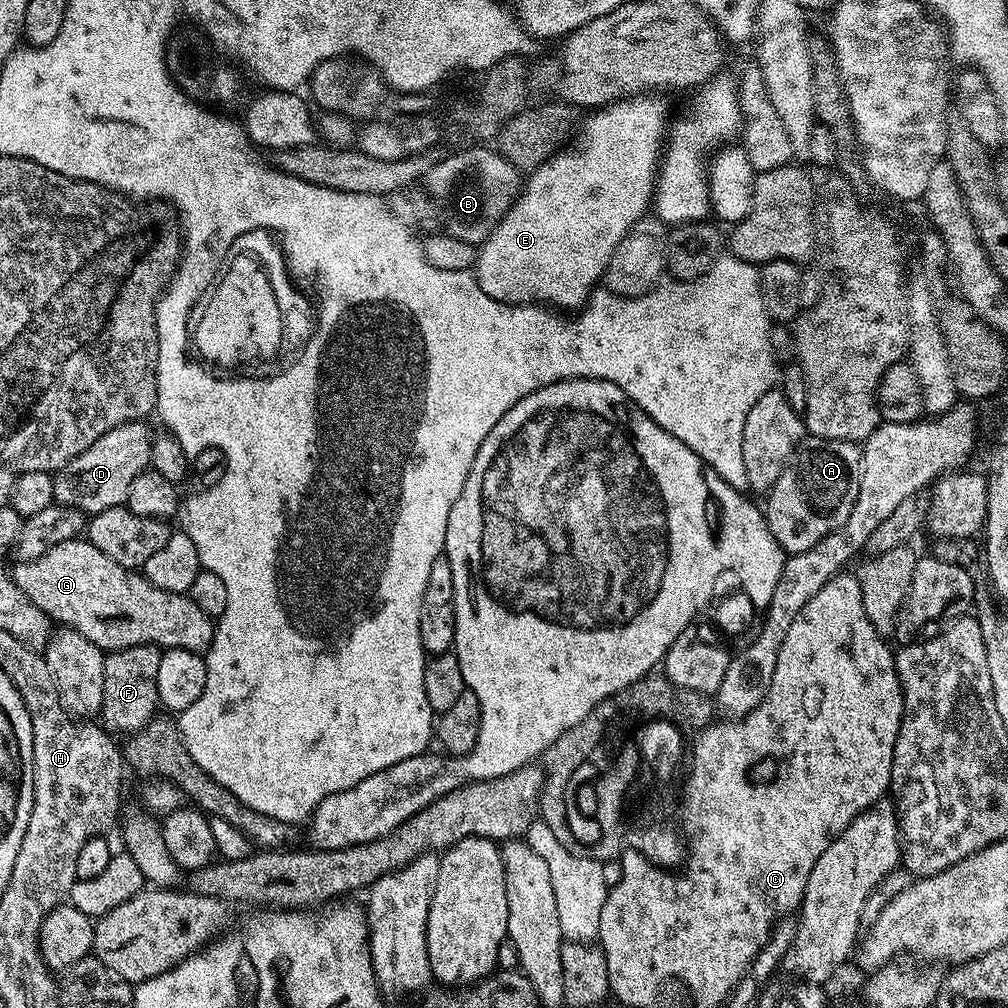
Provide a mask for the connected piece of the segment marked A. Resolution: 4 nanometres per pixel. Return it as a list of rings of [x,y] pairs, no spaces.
[[[808,436],[797,444],[792,457],[766,494],[762,511],[770,534],[791,554],[810,550],[826,534],[838,530],[858,498],[861,445],[851,440],[827,440]]]

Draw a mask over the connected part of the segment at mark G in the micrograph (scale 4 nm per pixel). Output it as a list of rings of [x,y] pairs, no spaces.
[[[87,538],[61,542],[40,558],[13,563],[13,582],[54,622],[72,628],[105,653],[139,644],[154,644],[161,650],[181,648],[207,653],[216,633],[213,617],[206,615],[183,592],[158,590],[139,571],[118,566]]]

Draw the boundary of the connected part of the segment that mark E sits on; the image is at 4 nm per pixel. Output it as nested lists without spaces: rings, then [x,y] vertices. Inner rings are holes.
[[[641,94],[639,96],[626,96],[623,100],[614,100],[611,104],[605,104],[589,111],[585,115],[588,117],[585,120],[583,117],[579,121],[578,131],[571,137],[570,143],[561,147],[556,155],[551,156],[545,164],[539,164],[539,166],[532,169],[530,175],[523,181],[520,195],[512,203],[507,214],[496,223],[496,229],[484,239],[483,244],[479,245],[476,253],[474,275],[477,282],[482,286],[482,290],[486,290],[486,294],[490,294],[490,298],[499,300],[501,304],[538,304],[551,306],[556,310],[565,310],[564,308],[579,310],[588,303],[588,297],[601,283],[606,266],[610,262],[610,254],[614,254],[618,242],[622,242],[622,238],[626,238],[626,230],[630,230],[630,226],[634,226],[634,222],[641,220],[653,203],[656,191],[656,174],[662,155],[662,141],[665,139],[666,125],[670,120],[668,104],[660,96],[663,95]]]

